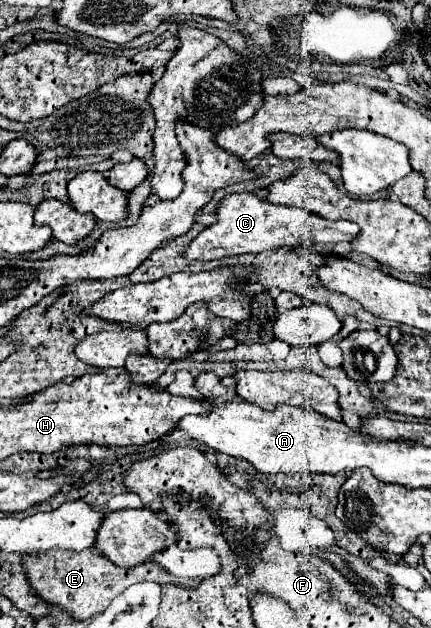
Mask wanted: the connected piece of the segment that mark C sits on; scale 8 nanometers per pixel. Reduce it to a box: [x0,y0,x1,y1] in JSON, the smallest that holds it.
[186,193,360,259]

